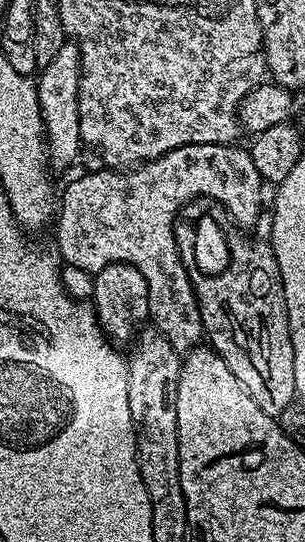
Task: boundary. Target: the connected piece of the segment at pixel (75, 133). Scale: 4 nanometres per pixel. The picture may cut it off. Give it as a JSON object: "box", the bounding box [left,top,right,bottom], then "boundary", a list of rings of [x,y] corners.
{"box":[35,41,85,171],"boundary":[[[65,41],[61,49],[57,49],[53,61],[42,64],[40,71],[43,72],[37,75],[35,88],[37,101],[41,105],[43,138],[47,141],[47,163],[54,170],[56,167],[63,171],[74,165],[79,150],[85,147],[79,120],[79,44]]]}

